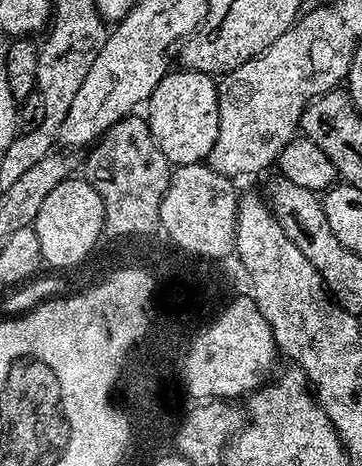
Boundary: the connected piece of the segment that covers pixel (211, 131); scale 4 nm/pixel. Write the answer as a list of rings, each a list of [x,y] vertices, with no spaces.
[[[172,69],[157,88],[153,88],[145,103],[145,117],[153,132],[153,140],[157,140],[157,148],[161,148],[172,167],[203,162],[213,144],[217,144],[219,87],[216,79],[205,72]]]

